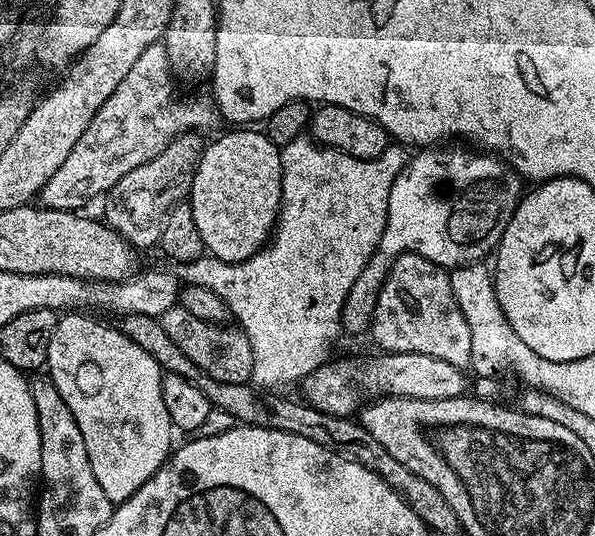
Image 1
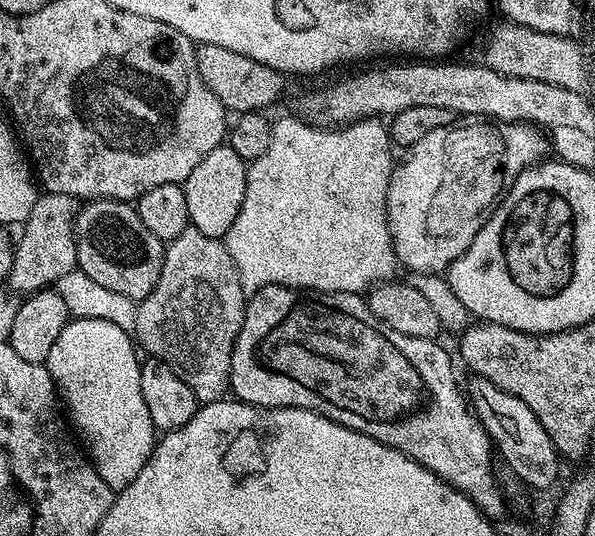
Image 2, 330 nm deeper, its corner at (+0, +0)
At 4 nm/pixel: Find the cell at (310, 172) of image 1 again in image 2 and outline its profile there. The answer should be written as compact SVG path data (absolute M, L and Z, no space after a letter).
M289 114L272 125L272 141L266 154L262 158L251 161L248 164L248 181L246 182L246 198L242 202L242 210L238 210L238 218L234 218L234 226L230 226L226 243L230 258L234 258L234 266L240 275L242 286L254 293L267 284L281 284L287 288L311 290L316 294L329 294L328 292L361 292L367 293L377 284L387 284L398 269L396 251L392 245L392 235L388 229L388 183L392 180L393 145L390 143L390 132L385 121L380 118L356 120L353 124L345 124L343 127L318 128L314 124L308 124L304 120Z

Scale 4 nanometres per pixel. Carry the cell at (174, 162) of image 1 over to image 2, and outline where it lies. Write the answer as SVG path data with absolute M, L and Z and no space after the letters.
M44 192L27 209L24 229L14 244L12 265L6 284L13 293L31 294L55 285L62 274L73 271L76 262L76 213L78 201L74 196Z

